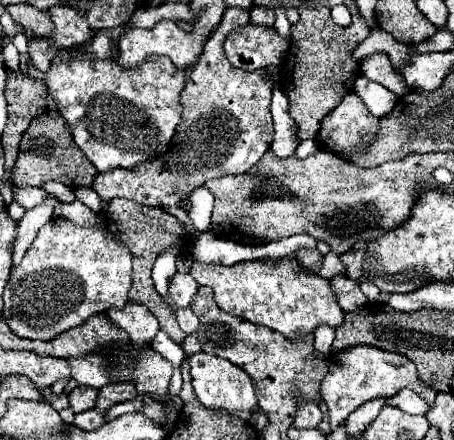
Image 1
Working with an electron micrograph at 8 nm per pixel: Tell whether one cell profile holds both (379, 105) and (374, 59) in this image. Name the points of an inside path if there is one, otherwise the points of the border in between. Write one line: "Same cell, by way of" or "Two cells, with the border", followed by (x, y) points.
Two cells, with the border (362, 75), (365, 75), (369, 80), (382, 84), (383, 86), (385, 86), (385, 88), (391, 90), (391, 92), (396, 94), (398, 98)

